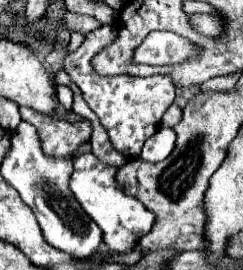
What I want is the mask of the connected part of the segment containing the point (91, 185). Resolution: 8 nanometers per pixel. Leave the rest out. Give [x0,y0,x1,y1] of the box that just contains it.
[70,152,156,254]

